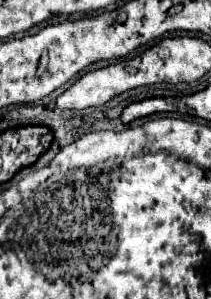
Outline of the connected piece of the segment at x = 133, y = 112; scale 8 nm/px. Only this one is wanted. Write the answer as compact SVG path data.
M154 97L154 99L144 99L144 101L136 101L136 103L130 103L120 119L122 123L130 123L138 117L146 117L146 115L152 115L152 113L160 113L164 111L166 113L166 99L160 99L160 97Z

